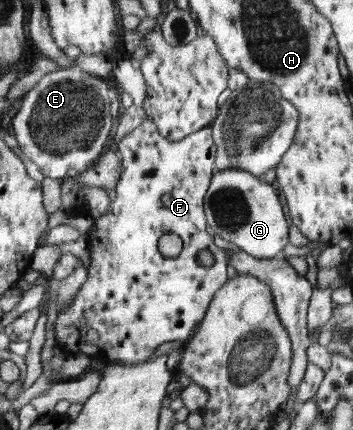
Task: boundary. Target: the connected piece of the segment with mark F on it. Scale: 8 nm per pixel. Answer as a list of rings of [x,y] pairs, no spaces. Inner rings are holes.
[[[147,118],[147,120],[145,120],[141,126],[138,126],[131,134],[128,134],[125,138],[118,141],[118,152],[123,154],[125,170],[115,188],[115,200],[109,203],[106,213],[93,222],[93,225],[86,235],[88,248],[90,250],[90,266],[88,267],[89,280],[81,286],[81,290],[79,290],[79,294],[75,296],[71,308],[69,308],[69,310],[65,308],[63,312],[57,314],[55,336],[56,344],[61,346],[61,348],[70,350],[71,352],[82,353],[100,351],[103,352],[103,356],[110,362],[124,361],[130,364],[142,363],[149,360],[149,358],[155,354],[155,350],[157,350],[161,344],[165,344],[165,342],[181,341],[186,345],[187,342],[193,338],[193,330],[195,330],[195,327],[201,325],[201,322],[203,322],[207,312],[210,310],[211,302],[214,301],[218,291],[228,282],[229,278],[229,274],[227,274],[227,266],[229,264],[227,252],[225,252],[223,248],[217,250],[215,238],[213,235],[209,234],[209,230],[207,230],[207,224],[209,224],[209,222],[206,215],[206,208],[204,207],[207,191],[210,189],[214,174],[217,170],[216,144],[213,138],[213,129],[212,126],[202,128],[190,134],[189,137],[177,142],[163,136],[158,126],[151,118]],[[165,234],[177,234],[181,240],[183,240],[183,249],[177,257],[167,258],[159,252],[159,240],[161,240],[161,236],[165,236]],[[207,249],[211,249],[216,258],[215,266],[211,268],[205,268],[205,266],[199,265],[199,261],[197,261],[197,254],[199,254],[201,250]]]

